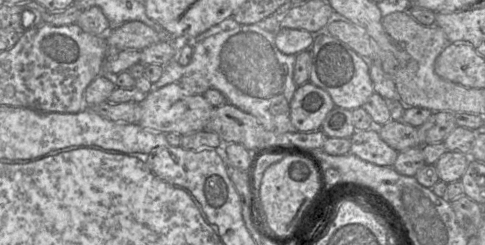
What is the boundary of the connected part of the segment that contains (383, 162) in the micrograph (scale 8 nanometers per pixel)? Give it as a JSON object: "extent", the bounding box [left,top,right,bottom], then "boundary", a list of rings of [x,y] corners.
{"extent":[350,128,398,167],"boundary":[[[378,128],[355,131],[350,142],[351,154],[378,166],[393,167],[398,152],[381,139]]]}

